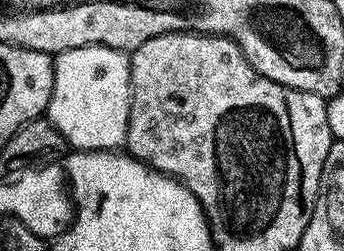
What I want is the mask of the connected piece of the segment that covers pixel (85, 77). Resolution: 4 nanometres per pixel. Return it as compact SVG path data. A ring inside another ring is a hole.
M83 46L70 48L66 52L55 55L54 88L52 99L46 111L48 121L62 132L69 147L78 150L115 150L119 151L128 141L128 121L130 120L130 104L132 103L132 81L129 55L122 50L109 46Z

